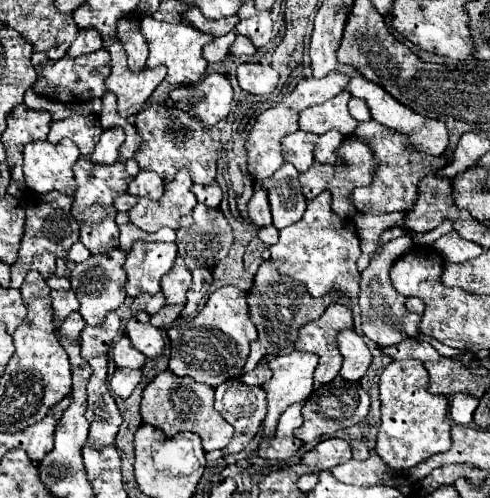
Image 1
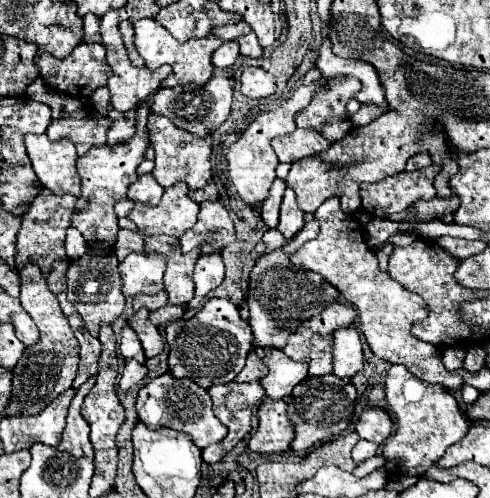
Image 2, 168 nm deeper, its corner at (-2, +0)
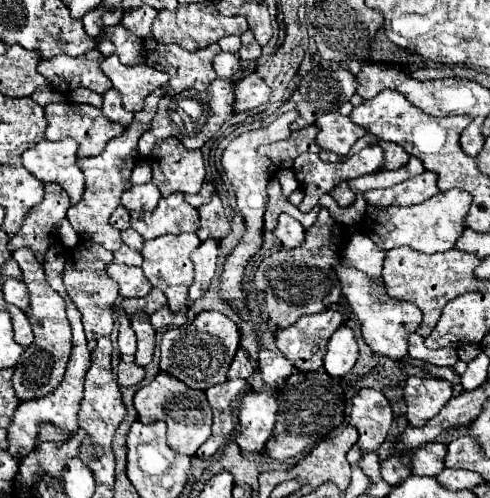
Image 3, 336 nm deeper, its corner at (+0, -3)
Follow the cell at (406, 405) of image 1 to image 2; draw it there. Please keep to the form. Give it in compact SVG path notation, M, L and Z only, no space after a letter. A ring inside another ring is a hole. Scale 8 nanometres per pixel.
M392 365L386 375L386 401L396 419L396 431L386 439L382 447L382 457L386 459L386 469L398 469L404 475L420 477L428 467L438 461L444 451L458 443L468 433L468 421L462 417L456 399L444 391L440 385L426 383L412 373L404 365Z

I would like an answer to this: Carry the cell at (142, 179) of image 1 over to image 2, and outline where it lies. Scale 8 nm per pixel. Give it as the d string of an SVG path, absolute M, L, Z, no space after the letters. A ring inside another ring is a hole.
M152 173L140 175L138 181L128 187L128 199L148 203L148 205L156 205L160 201L162 193L164 193L164 189L158 185L158 181L154 179Z

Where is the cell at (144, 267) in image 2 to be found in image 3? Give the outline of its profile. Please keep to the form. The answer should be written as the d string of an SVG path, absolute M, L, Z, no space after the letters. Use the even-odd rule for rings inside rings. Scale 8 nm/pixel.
M108 264L106 272L114 282L118 282L120 296L124 296L124 298L146 296L152 290L152 284L146 280L146 276L140 268L126 266L126 264Z

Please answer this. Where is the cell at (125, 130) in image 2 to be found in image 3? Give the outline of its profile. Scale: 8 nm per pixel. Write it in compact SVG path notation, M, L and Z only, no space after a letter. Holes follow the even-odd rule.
M110 88L108 92L102 94L102 98L104 98L104 102L102 102L102 112L104 112L104 116L106 116L108 120L112 120L112 122L120 122L120 124L128 126L134 114L128 112L128 110L124 110L120 94L118 94L114 88Z

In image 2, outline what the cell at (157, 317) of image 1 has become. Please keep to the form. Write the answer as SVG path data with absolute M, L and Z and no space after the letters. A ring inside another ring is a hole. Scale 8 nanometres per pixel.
M164 305L164 307L160 307L160 309L156 309L156 311L150 313L150 321L152 321L154 325L166 325L166 323L178 319L180 315L182 315L182 307Z

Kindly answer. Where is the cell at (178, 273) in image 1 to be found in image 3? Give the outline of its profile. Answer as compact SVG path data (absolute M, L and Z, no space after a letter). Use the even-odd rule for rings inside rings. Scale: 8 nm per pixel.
M168 234L168 236L160 236L154 240L144 242L142 248L142 270L146 274L146 278L150 280L150 284L158 290L162 290L168 298L168 308L172 312L180 312L188 306L188 288L194 280L194 266L190 264L190 252L194 252L200 244L200 238L196 234Z

